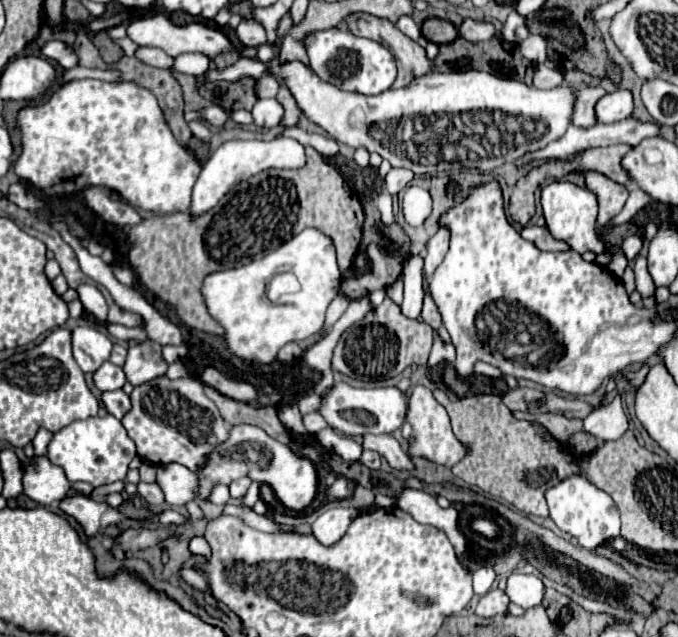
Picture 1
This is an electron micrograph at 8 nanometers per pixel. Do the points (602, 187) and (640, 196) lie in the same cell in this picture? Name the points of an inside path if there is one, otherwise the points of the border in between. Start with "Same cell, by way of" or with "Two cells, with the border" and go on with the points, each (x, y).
Two cells, with the border (607, 228), (608, 223), (613, 218), (615, 218), (615, 216), (618, 216), (621, 213), (621, 210), (624, 208), (625, 202), (628, 198), (628, 187)

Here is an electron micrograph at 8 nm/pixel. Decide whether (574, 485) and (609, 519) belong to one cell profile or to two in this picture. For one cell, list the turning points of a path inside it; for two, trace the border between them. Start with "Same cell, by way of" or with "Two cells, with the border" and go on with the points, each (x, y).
Same cell, by way of (594, 501)

